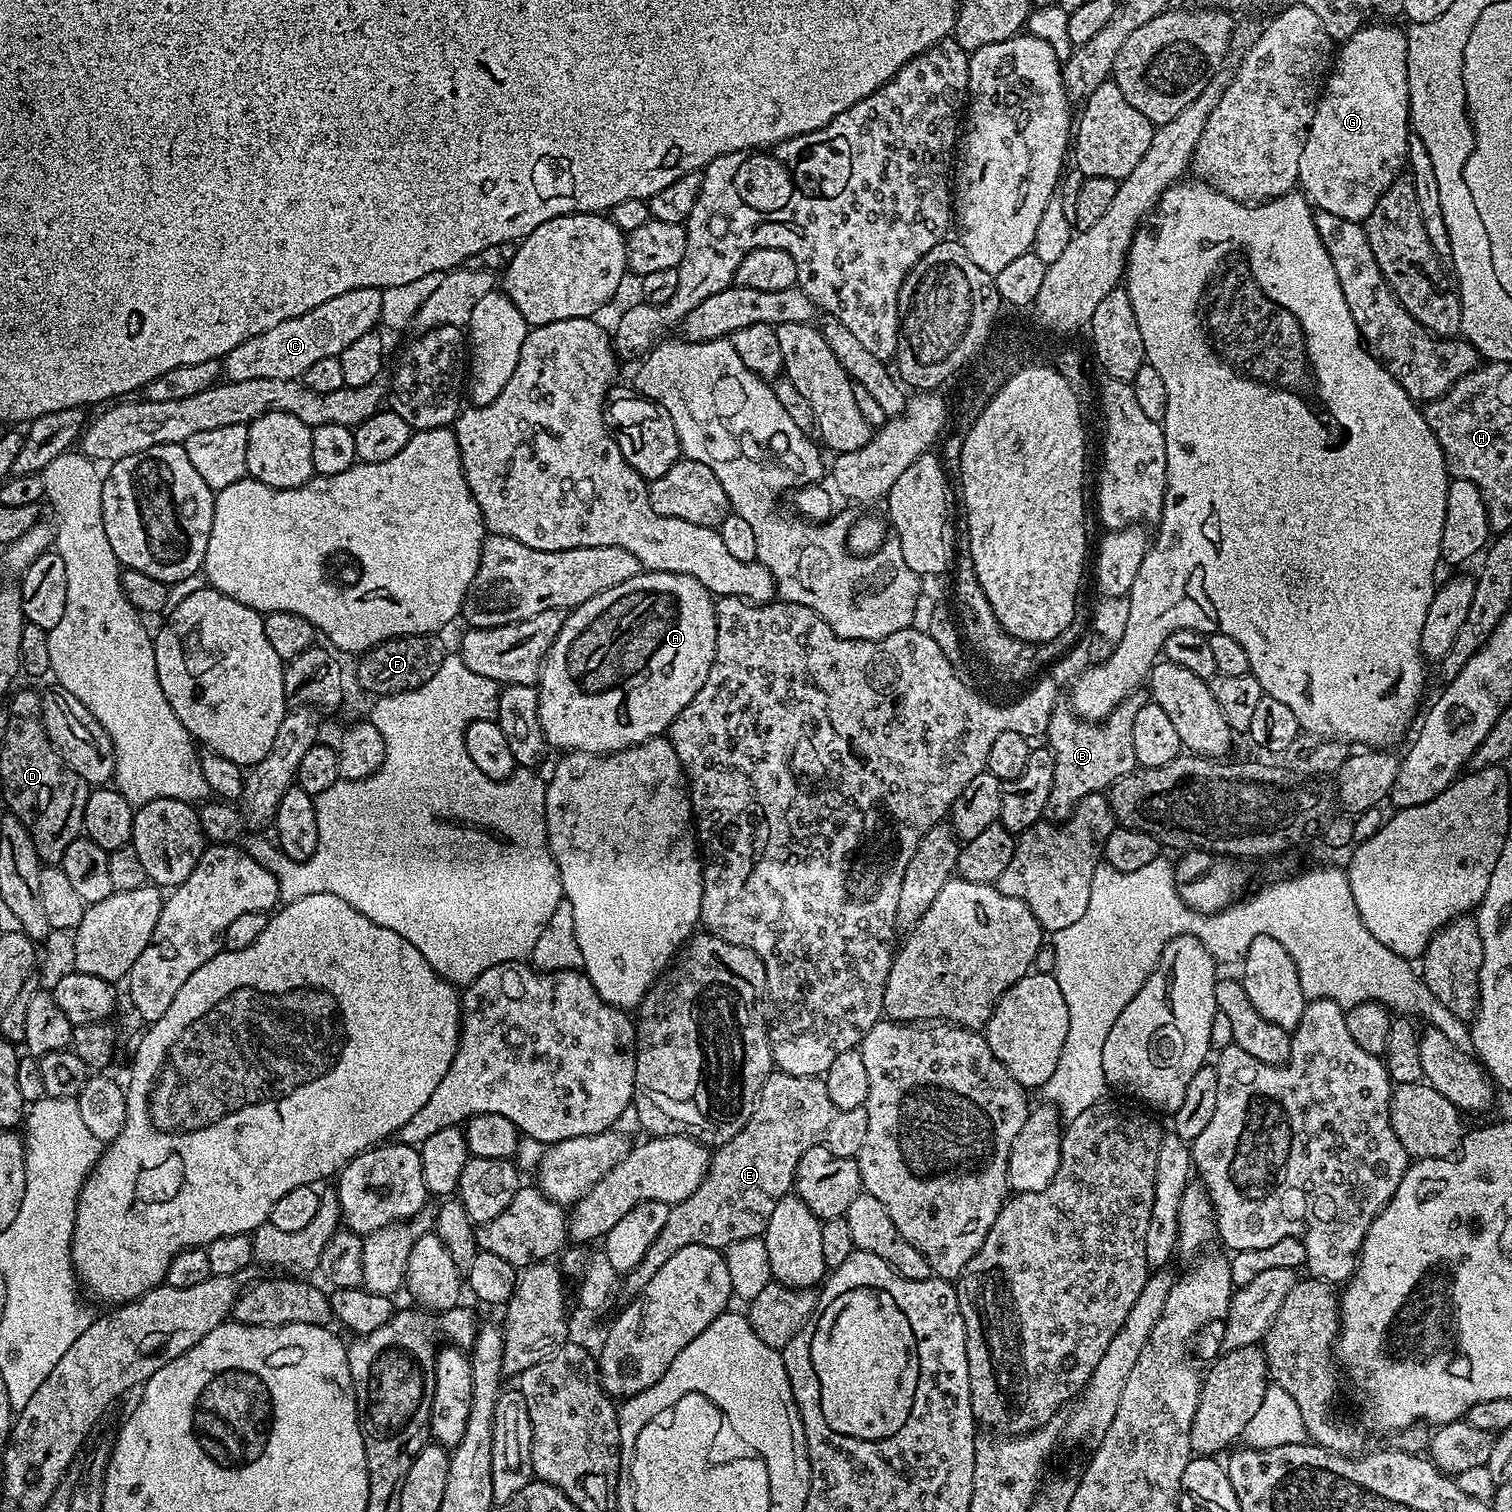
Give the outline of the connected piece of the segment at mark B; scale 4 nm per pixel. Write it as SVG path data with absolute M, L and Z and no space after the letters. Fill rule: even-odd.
M1137 690L1126 697L1107 718L1099 722L1080 719L1067 703L1057 703L1050 714L1046 733L1047 747L1054 754L1054 782L1046 809L1049 821L1063 822L1086 794L1104 792L1115 780L1120 780L1138 767L1134 758L1134 718L1146 703L1143 691Z

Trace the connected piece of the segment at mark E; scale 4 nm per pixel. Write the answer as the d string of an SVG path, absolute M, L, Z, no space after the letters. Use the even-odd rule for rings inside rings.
M774 1070L766 1078L762 1086L760 1096L756 1100L754 1114L748 1119L748 1124L730 1138L730 1142L719 1145L711 1153L708 1162L708 1172L704 1175L703 1182L692 1194L682 1202L671 1205L668 1209L668 1221L666 1226L654 1238L650 1250L636 1266L623 1277L622 1288L628 1298L640 1295L646 1282L658 1274L658 1270L671 1256L678 1254L682 1246L694 1246L701 1244L707 1248L727 1250L731 1244L746 1238L755 1236L763 1237L766 1226L770 1222L770 1214L774 1214L774 1206L782 1197L789 1195L794 1188L796 1167L806 1154L814 1146L824 1146L839 1156L855 1156L862 1150L862 1142L866 1139L866 1110L855 1108L854 1110L842 1110L830 1102L830 1094L826 1094L826 1086L823 1079L815 1076L795 1076L785 1072Z

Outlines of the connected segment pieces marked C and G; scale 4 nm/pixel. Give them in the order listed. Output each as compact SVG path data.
M352 288L346 294L338 294L338 298L322 302L322 306L314 306L314 310L306 314L298 314L298 318L286 318L286 322L278 322L278 326L270 326L270 330L254 338L246 338L246 342L234 346L234 350L223 357L223 375L238 382L246 382L250 378L300 380L305 370L318 362L318 358L339 356L350 342L373 331L381 323L380 293L378 288Z
M1369 23L1339 45L1334 70L1327 73L1326 87L1316 102L1314 122L1308 127L1302 162L1298 162L1298 184L1303 195L1319 211L1357 222L1367 220L1378 198L1408 164L1408 37L1388 24L1391 23Z

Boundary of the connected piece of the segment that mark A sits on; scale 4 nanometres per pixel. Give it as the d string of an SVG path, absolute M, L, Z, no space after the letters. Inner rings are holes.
M641 571L640 575L630 578L626 582L622 582L622 586L614 586L610 590L602 590L602 594L598 594L594 598L590 598L586 602L582 602L578 607L571 609L565 615L562 630L558 630L558 634L554 638L554 642L550 646L550 650L544 659L544 665L540 668L540 678L536 694L538 696L538 718L540 725L544 731L544 738L548 741L553 749L564 748L568 754L587 754L590 756L607 756L609 752L621 752L627 748L633 748L636 744L644 744L648 740L653 740L655 736L664 736L669 731L674 722L674 718L678 718L678 714L682 714L682 710L686 710L686 706L690 706L690 702L694 698L694 694L698 694L698 690L702 690L702 682L706 682L706 674L710 674L710 666L714 662L714 654L716 653L716 600L712 593L706 590L706 586L702 586L702 582L698 582L698 578L690 578L686 574L674 574L673 572L649 572Z

